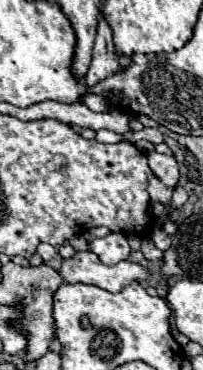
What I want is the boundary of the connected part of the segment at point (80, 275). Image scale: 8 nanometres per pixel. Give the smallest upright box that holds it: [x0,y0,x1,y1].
[60,252,150,292]

